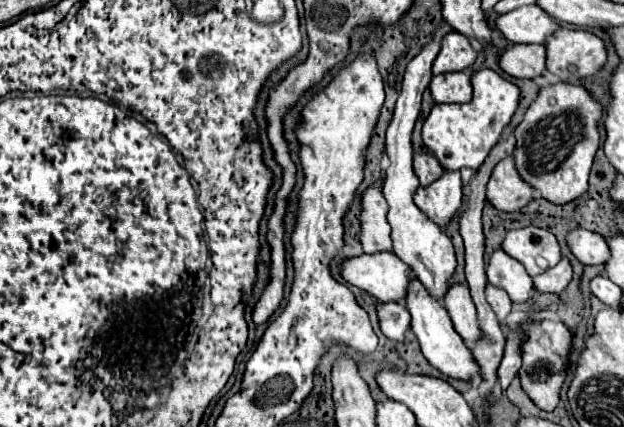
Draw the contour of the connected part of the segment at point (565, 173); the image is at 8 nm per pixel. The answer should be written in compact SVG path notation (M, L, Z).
M557 82L541 88L539 98L525 112L523 122L515 128L515 166L551 204L567 204L587 190L587 180L595 152L599 148L597 120L603 108L579 84Z

